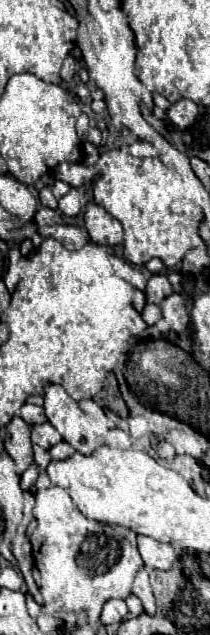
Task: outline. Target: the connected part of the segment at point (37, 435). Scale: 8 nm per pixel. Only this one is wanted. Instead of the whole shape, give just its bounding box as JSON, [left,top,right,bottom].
[32,422,62,450]

